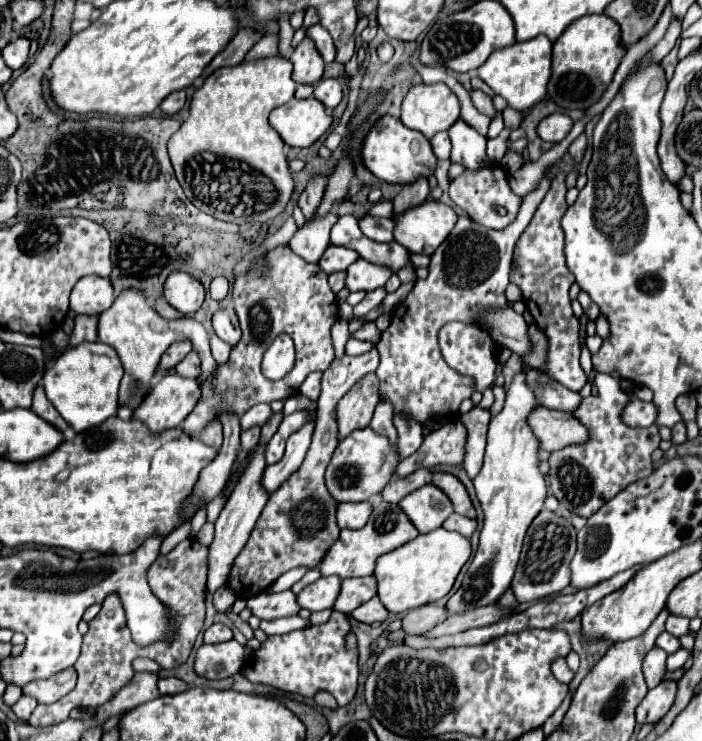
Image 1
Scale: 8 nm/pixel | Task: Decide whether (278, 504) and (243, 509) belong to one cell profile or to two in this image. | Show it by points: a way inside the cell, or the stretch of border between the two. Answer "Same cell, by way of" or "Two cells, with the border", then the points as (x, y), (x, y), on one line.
Two cells, with the border (227, 585), (234, 560), (242, 551), (242, 548), (246, 546), (246, 542), (249, 540), (262, 510), (270, 499), (270, 493)

